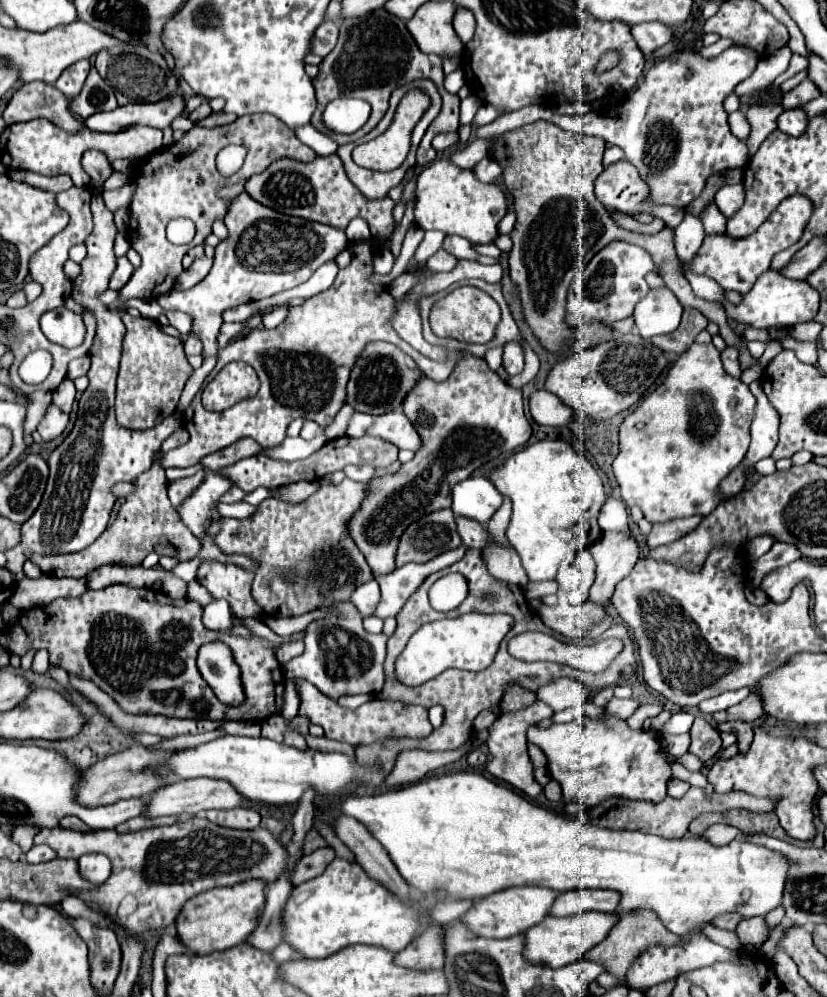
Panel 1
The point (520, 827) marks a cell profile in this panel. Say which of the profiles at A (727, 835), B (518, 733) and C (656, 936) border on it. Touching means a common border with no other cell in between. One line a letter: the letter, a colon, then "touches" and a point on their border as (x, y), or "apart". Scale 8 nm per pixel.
A: touches (718, 844)
B: touches (523, 794)
C: touches (657, 918)

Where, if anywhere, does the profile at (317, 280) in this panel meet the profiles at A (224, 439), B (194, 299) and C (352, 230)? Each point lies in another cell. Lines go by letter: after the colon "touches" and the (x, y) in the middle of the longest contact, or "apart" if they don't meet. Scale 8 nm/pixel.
A: touches (325, 289)
B: touches (309, 277)
C: apart

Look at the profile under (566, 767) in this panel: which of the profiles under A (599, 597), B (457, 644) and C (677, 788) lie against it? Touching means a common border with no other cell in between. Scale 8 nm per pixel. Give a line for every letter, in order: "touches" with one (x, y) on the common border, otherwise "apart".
A: apart
B: apart
C: touches (667, 786)

